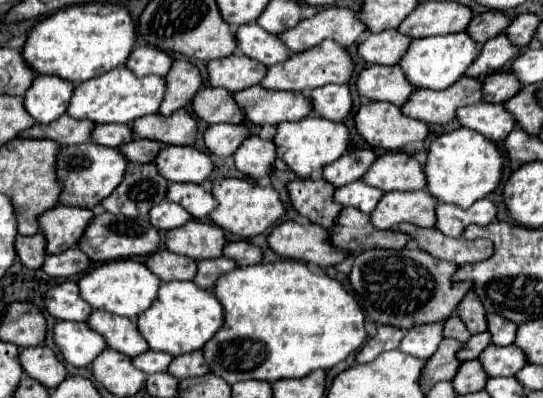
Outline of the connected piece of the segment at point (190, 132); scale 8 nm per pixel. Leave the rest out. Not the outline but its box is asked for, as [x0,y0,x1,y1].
[133,108,197,144]

